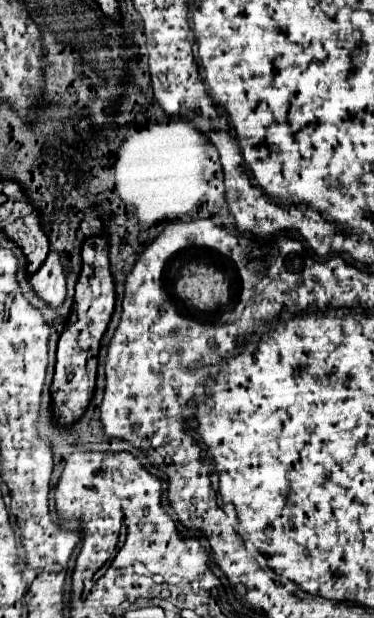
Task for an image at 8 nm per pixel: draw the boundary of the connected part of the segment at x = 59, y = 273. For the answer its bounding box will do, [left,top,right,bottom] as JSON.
[31,251,67,307]

